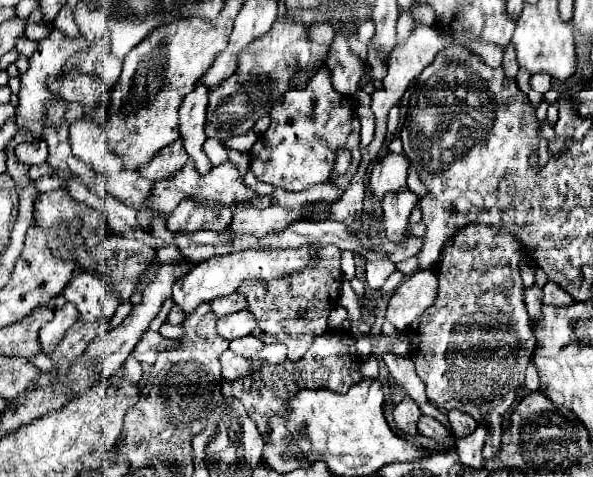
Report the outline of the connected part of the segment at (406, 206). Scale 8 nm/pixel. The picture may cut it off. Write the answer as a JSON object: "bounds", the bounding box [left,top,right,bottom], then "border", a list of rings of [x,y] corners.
{"bounds":[383,190,417,244],"border":[[[409,190],[399,192],[399,194],[389,194],[383,200],[383,228],[385,236],[393,244],[401,244],[409,234],[407,234],[407,224],[411,210],[417,204],[417,196]]]}

